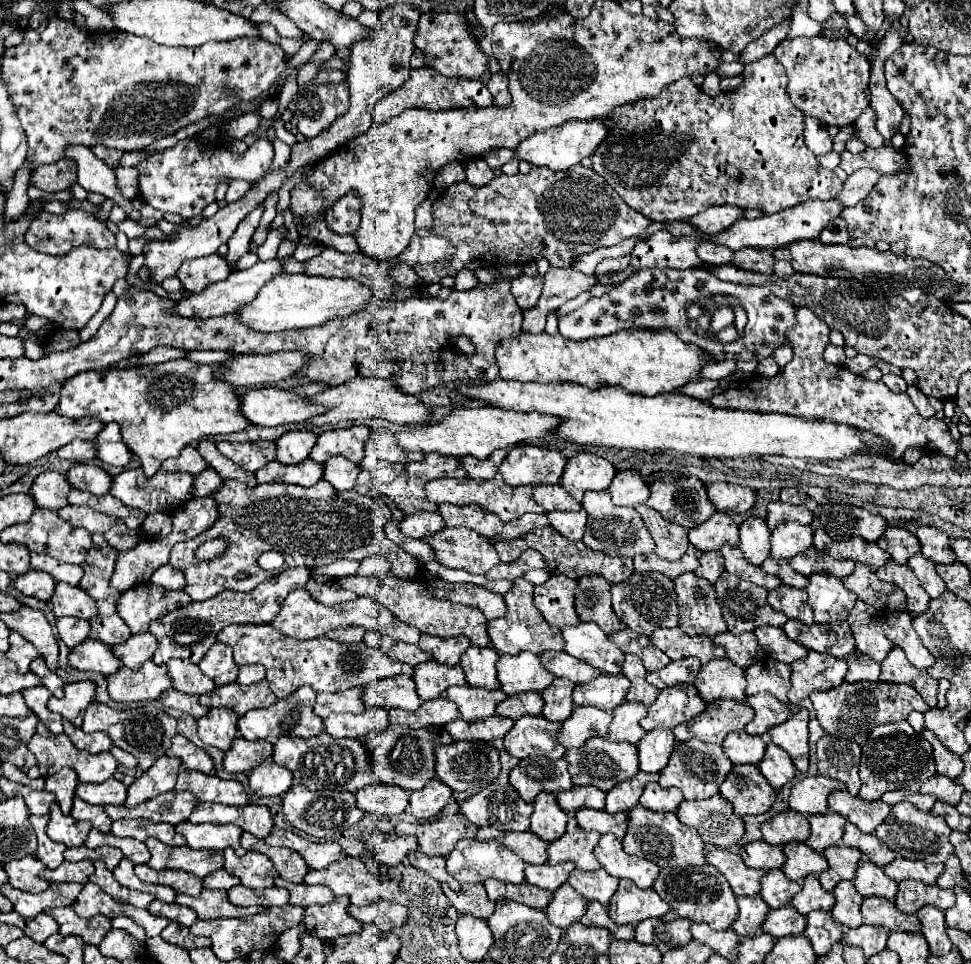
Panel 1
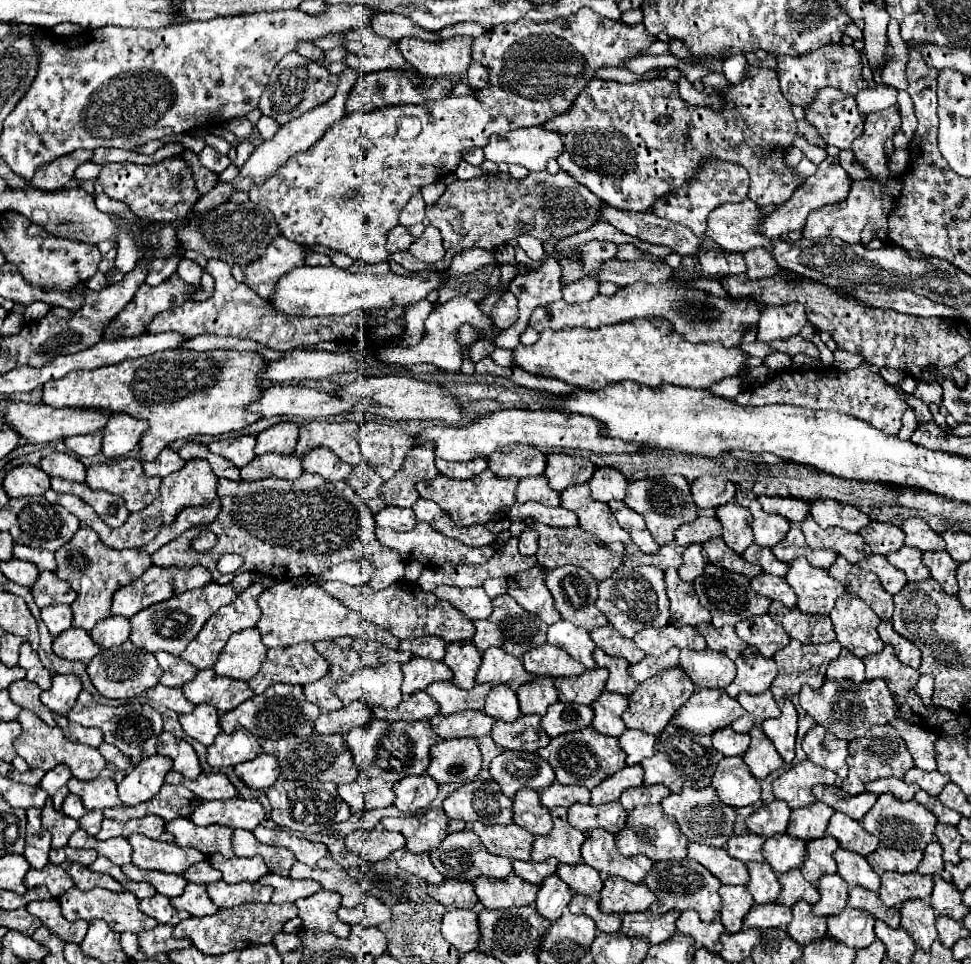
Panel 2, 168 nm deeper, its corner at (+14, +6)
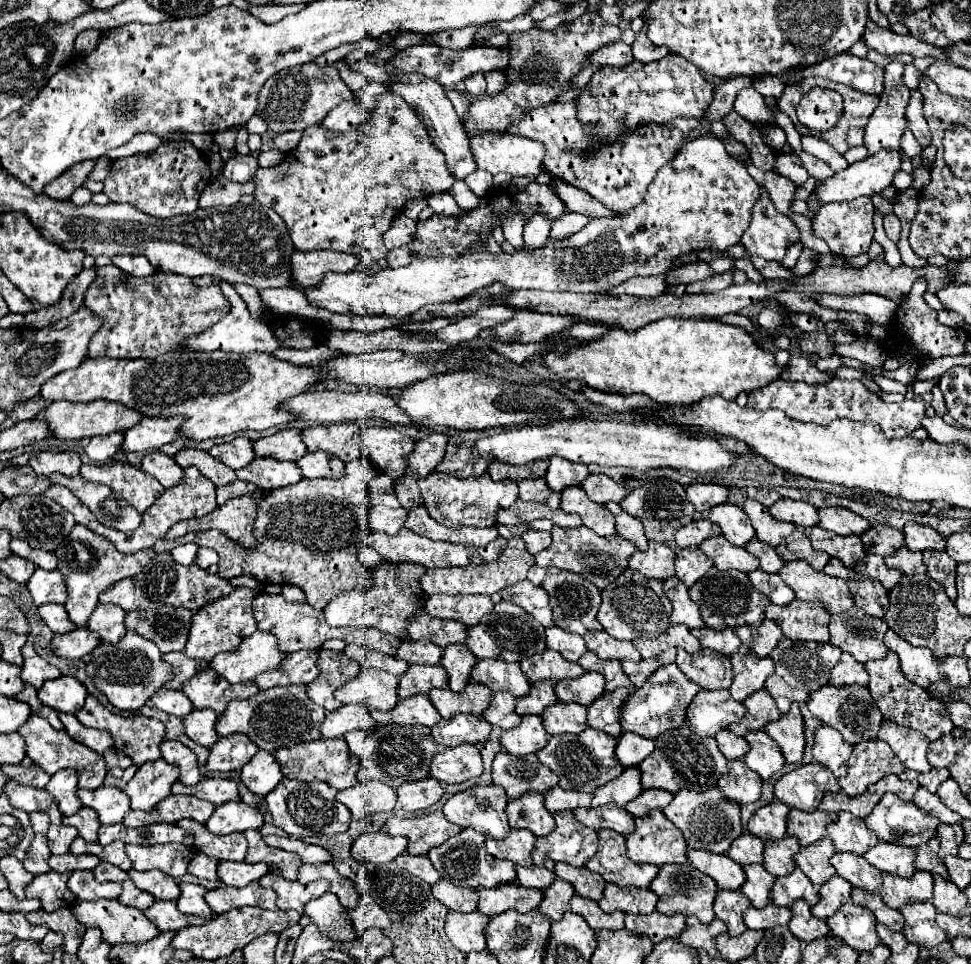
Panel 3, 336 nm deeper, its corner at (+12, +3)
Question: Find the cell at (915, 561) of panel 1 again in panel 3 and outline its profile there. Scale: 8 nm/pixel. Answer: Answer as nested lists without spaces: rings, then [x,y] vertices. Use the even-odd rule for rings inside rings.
[[[901,546],[895,554],[887,556],[887,558],[885,558],[885,564],[887,564],[889,568],[901,570],[903,574],[915,574],[915,572],[925,574],[925,572],[927,572],[927,570],[925,570],[925,564],[923,564],[921,552],[911,552],[911,550],[907,550],[907,546]]]

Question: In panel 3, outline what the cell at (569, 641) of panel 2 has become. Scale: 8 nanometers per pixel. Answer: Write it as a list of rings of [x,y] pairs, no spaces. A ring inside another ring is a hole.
[[[559,626],[547,628],[545,634],[547,634],[547,648],[559,652],[569,662],[577,662],[581,658],[581,654],[587,652],[581,636],[571,634],[567,630],[561,630]]]

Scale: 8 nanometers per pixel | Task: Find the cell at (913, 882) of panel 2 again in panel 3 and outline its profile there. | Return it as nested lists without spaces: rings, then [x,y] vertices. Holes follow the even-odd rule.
[[[917,870],[911,878],[883,874],[883,886],[879,894],[883,902],[895,910],[913,902],[927,902],[933,894],[933,876],[925,870]]]

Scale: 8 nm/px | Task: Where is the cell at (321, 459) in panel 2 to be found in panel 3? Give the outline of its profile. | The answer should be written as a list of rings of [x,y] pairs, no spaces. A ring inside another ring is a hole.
[[[311,452],[305,454],[301,460],[297,460],[297,466],[301,468],[303,478],[315,480],[315,478],[339,478],[343,476],[345,464],[335,458],[335,454],[327,452]]]

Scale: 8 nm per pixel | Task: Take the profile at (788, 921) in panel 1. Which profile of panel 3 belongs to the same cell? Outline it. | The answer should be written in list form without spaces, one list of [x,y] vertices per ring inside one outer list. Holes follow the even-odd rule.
[[[767,904],[765,908],[749,906],[743,914],[743,920],[745,920],[747,928],[751,928],[751,930],[767,930],[773,926],[787,926],[787,922],[791,920],[791,910],[779,908],[773,904]]]

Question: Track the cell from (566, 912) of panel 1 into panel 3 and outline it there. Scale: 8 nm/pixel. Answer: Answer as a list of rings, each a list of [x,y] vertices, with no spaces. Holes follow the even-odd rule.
[[[555,880],[549,888],[543,890],[543,900],[537,910],[551,920],[559,920],[563,916],[563,912],[567,910],[573,894],[575,894],[575,890],[571,884],[567,884],[565,880]]]

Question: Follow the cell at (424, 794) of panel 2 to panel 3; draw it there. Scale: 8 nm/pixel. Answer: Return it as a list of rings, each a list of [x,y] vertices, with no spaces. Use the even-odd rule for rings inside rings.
[[[427,776],[417,782],[407,782],[397,788],[399,806],[407,812],[417,812],[433,806],[443,796],[443,792],[443,786],[433,776]]]

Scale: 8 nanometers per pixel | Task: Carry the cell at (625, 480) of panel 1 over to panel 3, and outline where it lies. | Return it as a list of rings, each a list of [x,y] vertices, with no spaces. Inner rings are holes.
[[[591,474],[581,486],[587,492],[589,500],[597,504],[605,504],[609,500],[621,502],[627,496],[623,486],[619,486],[617,482],[613,482],[609,476],[603,476],[603,474]]]

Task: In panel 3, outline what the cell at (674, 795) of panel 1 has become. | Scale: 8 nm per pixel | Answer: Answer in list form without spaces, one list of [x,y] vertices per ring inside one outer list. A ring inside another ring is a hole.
[[[643,790],[635,800],[631,800],[625,808],[635,816],[635,818],[643,818],[647,816],[651,810],[659,808],[663,810],[669,802],[673,800],[673,794],[671,792],[665,792],[665,790]]]

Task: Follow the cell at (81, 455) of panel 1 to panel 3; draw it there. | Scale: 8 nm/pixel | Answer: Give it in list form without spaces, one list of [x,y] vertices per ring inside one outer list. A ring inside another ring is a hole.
[[[123,432],[95,436],[85,446],[85,452],[93,462],[109,462],[115,456],[115,452],[121,450],[121,442],[123,442]]]

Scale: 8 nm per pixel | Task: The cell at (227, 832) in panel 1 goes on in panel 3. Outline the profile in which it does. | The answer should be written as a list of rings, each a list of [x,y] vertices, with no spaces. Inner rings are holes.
[[[185,818],[177,822],[181,828],[191,830],[195,834],[195,848],[199,852],[211,854],[217,860],[235,860],[243,862],[247,852],[247,840],[243,834],[229,834],[229,836],[215,836],[211,834],[205,824],[199,824],[197,820]]]

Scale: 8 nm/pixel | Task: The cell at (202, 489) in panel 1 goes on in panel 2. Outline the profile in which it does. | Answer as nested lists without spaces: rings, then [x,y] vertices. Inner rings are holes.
[[[191,459],[191,461],[185,463],[183,469],[167,475],[161,481],[159,497],[147,509],[137,511],[137,513],[131,513],[129,519],[119,529],[113,529],[105,521],[101,521],[97,517],[97,513],[85,501],[81,501],[75,495],[67,495],[67,493],[59,493],[57,495],[55,491],[49,489],[45,493],[45,499],[49,499],[49,503],[59,503],[67,511],[71,511],[79,521],[83,521],[85,525],[89,525],[99,535],[99,539],[105,541],[105,545],[109,545],[111,549],[139,549],[139,547],[143,547],[145,543],[149,543],[157,535],[157,531],[159,531],[161,525],[171,523],[173,517],[177,515],[177,511],[181,511],[183,507],[197,507],[197,505],[211,503],[215,499],[215,485],[217,485],[217,475],[211,471],[211,465],[205,459]]]

